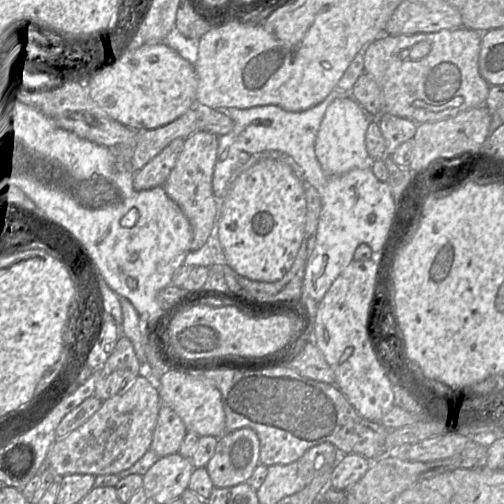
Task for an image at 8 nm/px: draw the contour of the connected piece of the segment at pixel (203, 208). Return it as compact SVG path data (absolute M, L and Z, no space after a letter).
M204 131L195 132L185 138L184 147L175 166L164 182L163 189L168 197L182 210L192 228L190 250L200 249L210 235L216 214L212 177L218 149L218 136Z

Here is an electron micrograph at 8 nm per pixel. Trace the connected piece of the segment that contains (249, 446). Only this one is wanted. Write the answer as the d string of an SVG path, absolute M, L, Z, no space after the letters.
M251 428L225 432L205 466L214 487L232 487L247 482L260 463L260 441Z

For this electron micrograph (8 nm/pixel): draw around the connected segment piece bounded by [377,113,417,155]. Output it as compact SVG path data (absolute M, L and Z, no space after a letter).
M383 113L377 122L386 142L386 155L391 155L400 144L412 139L416 133L417 124L407 118Z

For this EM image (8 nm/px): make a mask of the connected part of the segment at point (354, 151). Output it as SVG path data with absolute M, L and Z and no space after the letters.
M353 96L337 98L331 102L326 109L315 141L316 157L326 173L339 175L355 168L371 168L375 159L370 157L365 145L365 135L371 121Z

